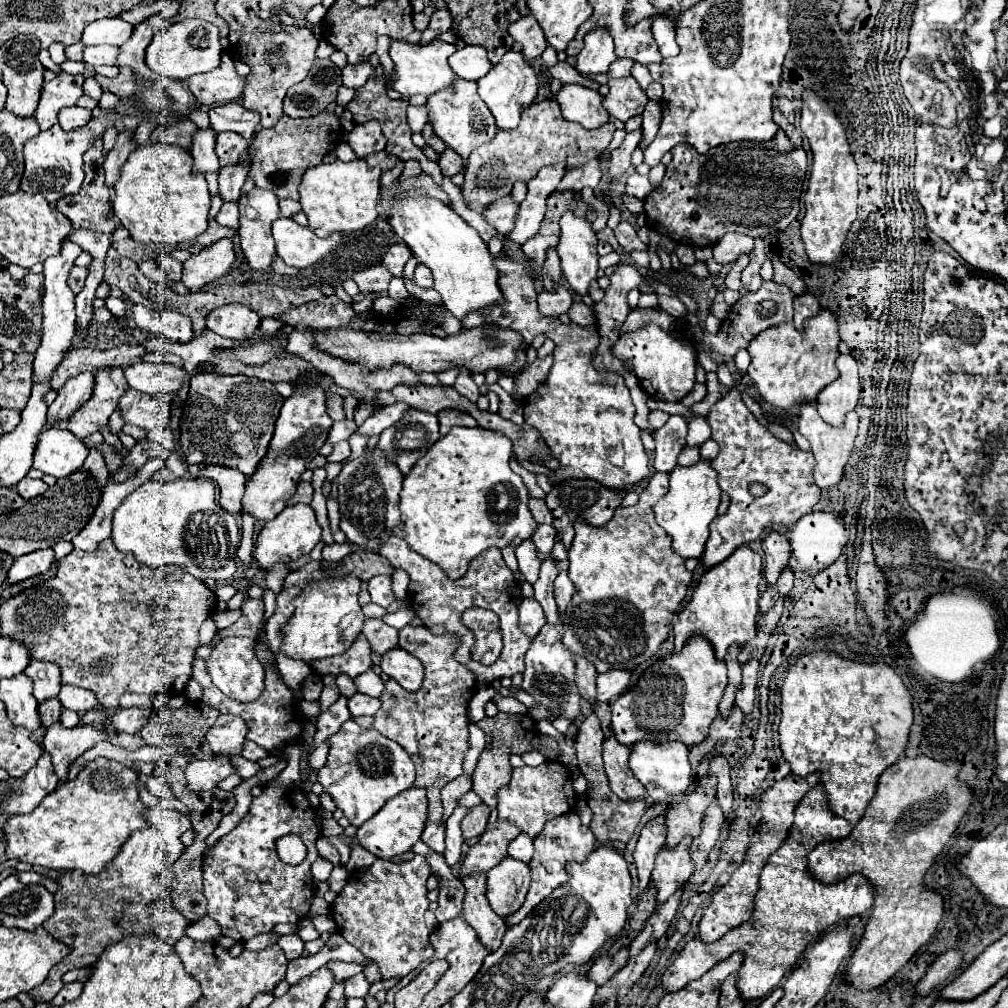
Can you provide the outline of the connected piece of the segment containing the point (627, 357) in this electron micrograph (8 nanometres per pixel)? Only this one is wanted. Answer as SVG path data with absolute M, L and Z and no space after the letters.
M648 323L646 327L632 331L632 333L622 333L618 343L612 347L612 353L622 363L632 365L633 374L640 381L646 395L652 399L666 401L666 403L678 403L694 389L697 348L694 345L680 343L670 333L662 333L662 329L656 323Z

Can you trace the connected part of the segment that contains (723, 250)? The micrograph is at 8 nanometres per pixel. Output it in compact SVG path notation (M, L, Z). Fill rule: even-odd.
M726 233L714 247L714 261L720 265L734 263L740 255L750 255L754 249L754 239L740 233Z

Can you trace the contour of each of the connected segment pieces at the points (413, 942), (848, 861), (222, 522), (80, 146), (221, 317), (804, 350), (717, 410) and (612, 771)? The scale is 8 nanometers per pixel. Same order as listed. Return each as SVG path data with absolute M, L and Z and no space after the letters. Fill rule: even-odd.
M422 855L402 863L376 859L370 867L354 871L332 903L332 917L340 935L366 959L374 959L384 979L402 979L434 955L434 947L428 943L430 931L424 923L424 911L430 903L426 897L428 877L430 863Z
M926 755L898 759L880 775L876 795L870 801L860 823L852 829L852 833L842 841L828 841L816 845L816 849L808 855L808 869L822 883L832 883L852 873L862 873L878 889L874 911L868 919L866 931L846 965L846 977L858 989L866 991L870 987L886 983L936 933L936 927L944 915L944 897L924 885L924 875L932 867L934 859L942 853L946 841L958 829L960 819L964 817L974 799L974 789L958 779L958 771L960 763L936 761Z
M150 479L114 511L112 541L118 551L132 551L144 565L176 565L202 581L226 581L236 573L240 529L234 515L218 505L210 479Z
M112 111L108 115L92 117L90 123L86 123L82 129L74 129L68 133L62 131L60 125L54 125L52 129L42 131L40 135L26 141L26 147L24 147L26 169L24 169L20 189L26 193L32 193L32 195L34 193L44 195L44 199L50 205L56 205L56 201L60 201L62 197L70 197L70 195L78 193L78 189L82 187L82 181L84 181L84 153L94 143L94 137L102 137L110 127L114 127L116 131L126 129L126 133L134 133L138 123L140 123L140 119L136 115Z
M222 305L208 315L206 327L222 337L244 341L260 327L260 315L246 305Z
M826 309L806 321L804 331L796 331L792 321L774 325L750 341L748 353L752 363L748 367L748 377L754 381L762 399L774 409L790 411L804 403L816 403L818 393L838 377L838 369L834 367L834 361L840 355L838 343L840 335L836 315Z
M730 389L728 395L724 395L712 407L712 411L706 415L706 419L712 429L712 439L716 439L720 443L720 453L712 461L714 469L718 471L718 485L722 491L726 491L730 495L728 511L724 515L714 517L714 521L710 523L710 537L708 537L706 551L704 551L704 565L710 567L710 565L718 565L726 557L730 557L738 547L762 537L762 533L766 529L770 529L774 525L784 525L784 527L794 525L802 515L810 513L812 507L820 501L820 489L814 485L814 475L812 475L814 457L812 457L812 453L794 449L794 447L782 443L780 439L776 439L764 425L760 425L754 419L754 415L748 411L744 401L740 399L740 391ZM752 483L764 485L766 493L760 497L754 497L750 493Z
M614 737L604 741L604 767L610 781L610 789L624 801L634 801L640 797L646 797L646 789L642 789L642 783L638 783L636 777L632 777L632 771L628 767L630 747L618 745Z

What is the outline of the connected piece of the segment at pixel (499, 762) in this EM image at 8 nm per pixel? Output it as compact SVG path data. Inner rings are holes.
M500 711L496 717L484 717L482 721L478 721L478 727L486 733L486 749L482 751L480 759L478 759L478 765L474 769L474 785L472 785L472 791L476 795L480 795L482 803L494 811L498 801L496 801L496 793L498 789L502 789L502 785L506 785L510 781L510 775L512 775L512 767L508 763L508 757L512 753L516 755L522 755L526 751L532 751L534 745L532 745L532 739L538 735L536 731L536 725L532 721L532 717L528 715L512 715L512 713L504 713Z

